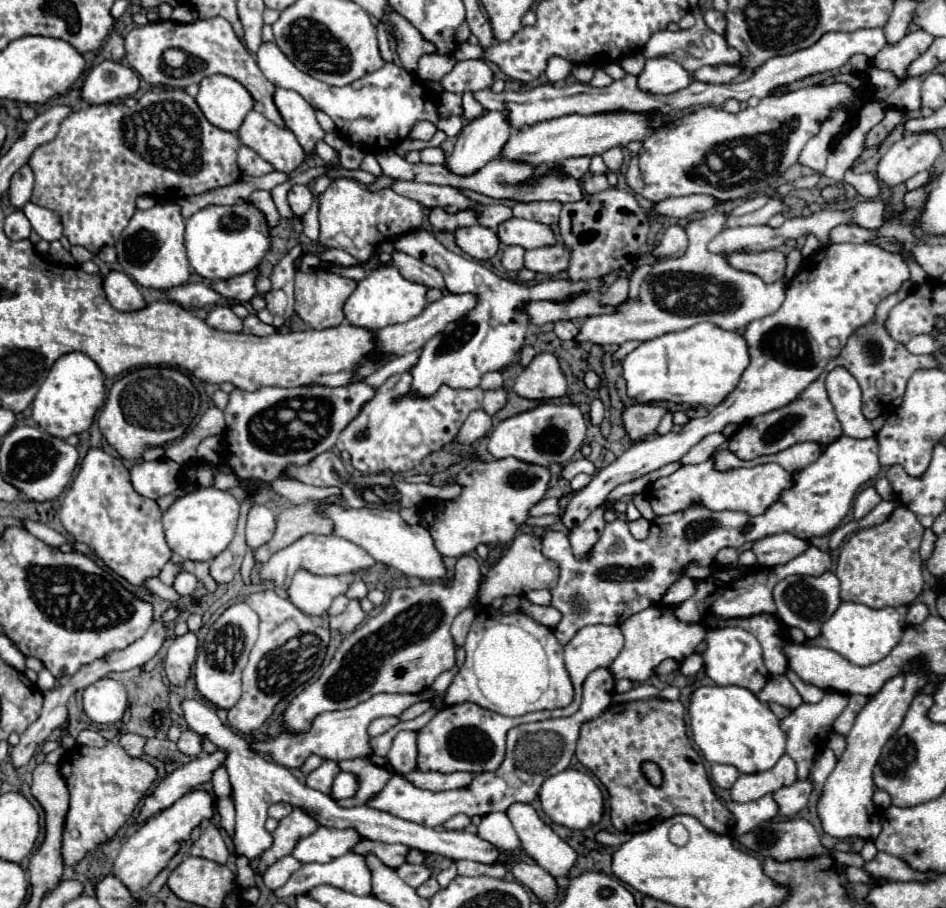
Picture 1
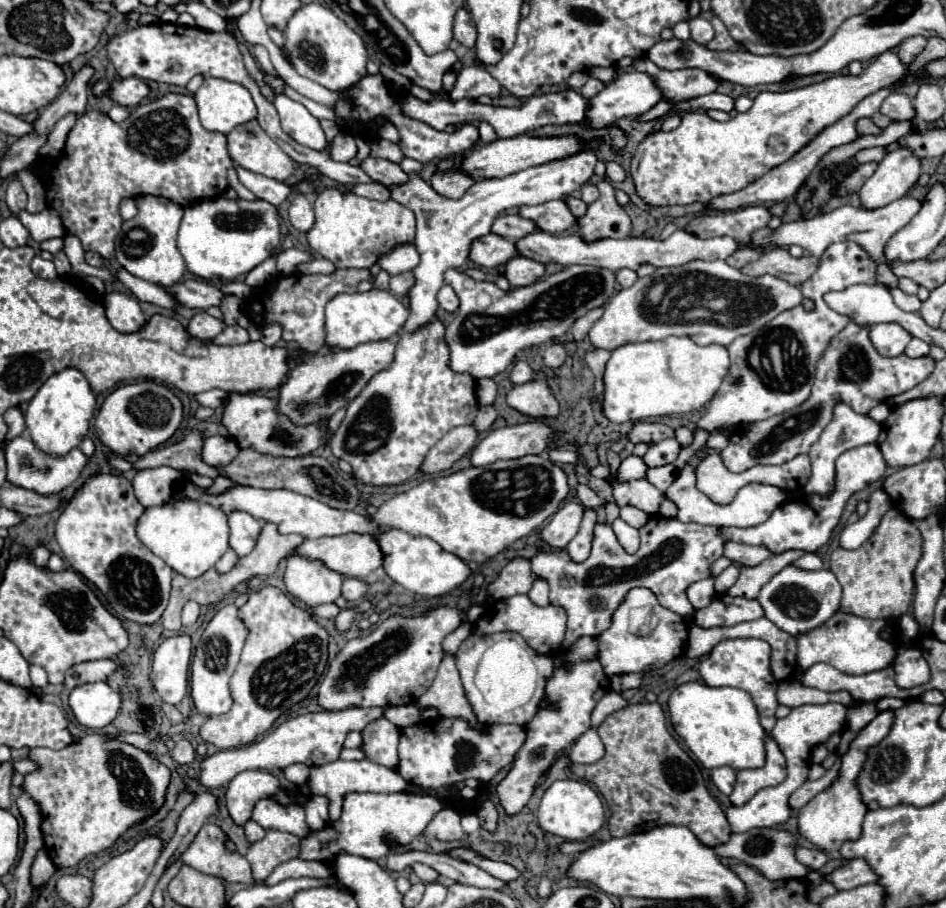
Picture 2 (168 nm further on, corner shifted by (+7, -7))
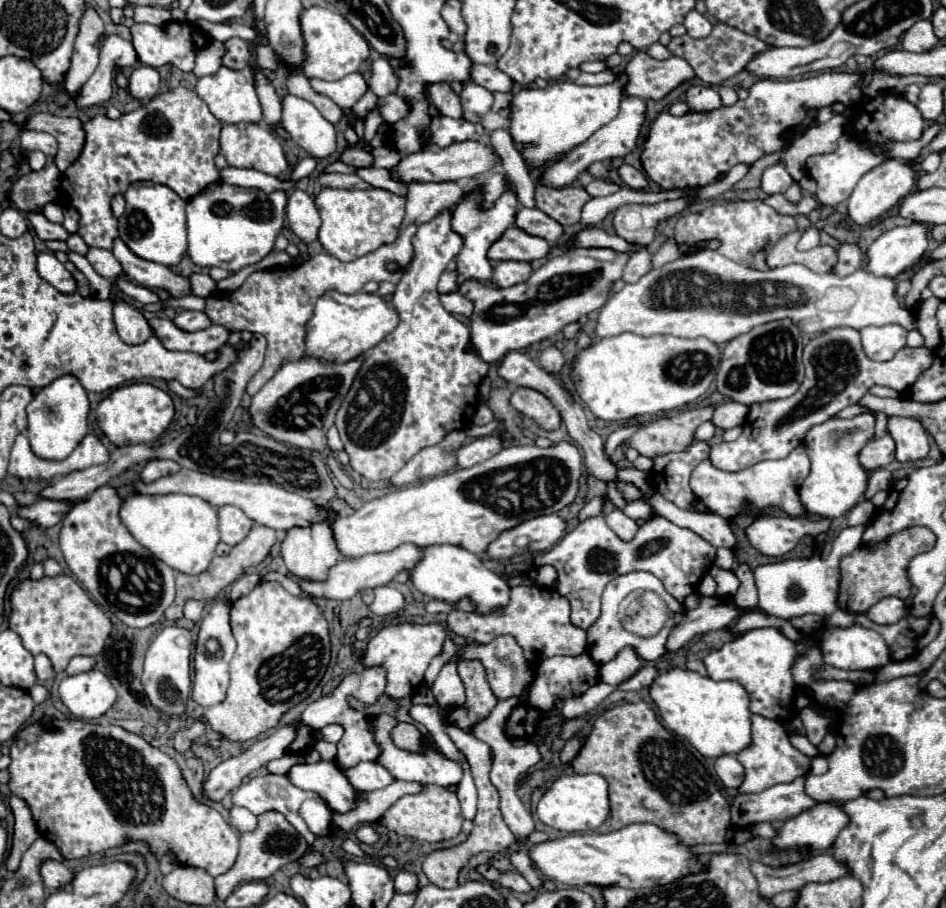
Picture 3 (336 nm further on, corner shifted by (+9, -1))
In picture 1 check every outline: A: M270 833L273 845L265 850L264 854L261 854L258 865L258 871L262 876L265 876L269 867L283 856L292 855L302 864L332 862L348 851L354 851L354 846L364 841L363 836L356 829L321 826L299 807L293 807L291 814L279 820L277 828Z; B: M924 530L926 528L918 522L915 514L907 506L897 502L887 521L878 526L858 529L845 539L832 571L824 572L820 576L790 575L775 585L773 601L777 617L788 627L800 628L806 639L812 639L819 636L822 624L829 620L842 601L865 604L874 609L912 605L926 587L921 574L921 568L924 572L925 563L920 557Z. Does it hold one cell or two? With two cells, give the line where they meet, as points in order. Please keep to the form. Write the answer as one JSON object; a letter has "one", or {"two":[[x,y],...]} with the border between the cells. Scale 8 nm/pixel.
{"A":{"two":[[320,825],[294,846],[292,854]]},"B":{"two":[[833,570],[833,573],[839,580],[839,596],[841,601]]}}

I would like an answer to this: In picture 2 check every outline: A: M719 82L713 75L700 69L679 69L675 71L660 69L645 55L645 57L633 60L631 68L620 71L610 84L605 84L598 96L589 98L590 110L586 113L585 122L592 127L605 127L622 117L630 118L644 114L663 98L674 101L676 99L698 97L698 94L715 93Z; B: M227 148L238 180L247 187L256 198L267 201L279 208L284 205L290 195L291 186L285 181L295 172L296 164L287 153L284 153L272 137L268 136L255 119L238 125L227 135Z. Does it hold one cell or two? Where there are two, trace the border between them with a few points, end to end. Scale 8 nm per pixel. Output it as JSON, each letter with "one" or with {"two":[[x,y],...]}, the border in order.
{"A":{"two":[[632,67],[636,70],[647,72],[655,80],[663,97]]},"B":{"two":[[235,165],[239,164],[249,170],[284,182]]}}

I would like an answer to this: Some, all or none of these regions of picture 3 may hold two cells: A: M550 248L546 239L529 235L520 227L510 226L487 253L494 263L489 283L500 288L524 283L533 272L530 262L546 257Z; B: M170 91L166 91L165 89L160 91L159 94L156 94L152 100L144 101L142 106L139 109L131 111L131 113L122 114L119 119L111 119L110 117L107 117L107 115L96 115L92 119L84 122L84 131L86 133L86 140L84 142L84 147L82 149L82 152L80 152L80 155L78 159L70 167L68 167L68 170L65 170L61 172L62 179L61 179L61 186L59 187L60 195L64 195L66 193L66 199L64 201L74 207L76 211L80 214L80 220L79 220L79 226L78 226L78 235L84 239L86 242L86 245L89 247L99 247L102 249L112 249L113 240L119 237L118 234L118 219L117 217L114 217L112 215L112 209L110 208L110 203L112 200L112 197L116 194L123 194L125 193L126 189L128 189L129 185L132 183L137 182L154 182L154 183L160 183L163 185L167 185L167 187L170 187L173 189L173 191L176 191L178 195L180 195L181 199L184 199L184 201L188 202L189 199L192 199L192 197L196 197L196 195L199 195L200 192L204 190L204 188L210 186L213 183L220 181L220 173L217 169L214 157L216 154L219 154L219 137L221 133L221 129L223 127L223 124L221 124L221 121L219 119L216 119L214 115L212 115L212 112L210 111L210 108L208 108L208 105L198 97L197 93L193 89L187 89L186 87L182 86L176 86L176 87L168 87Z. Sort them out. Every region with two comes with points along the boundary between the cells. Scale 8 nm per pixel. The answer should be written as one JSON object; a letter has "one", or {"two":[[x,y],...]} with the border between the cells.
{"A":{"two":[[529,262],[504,259],[494,263]]},"B":"one"}

